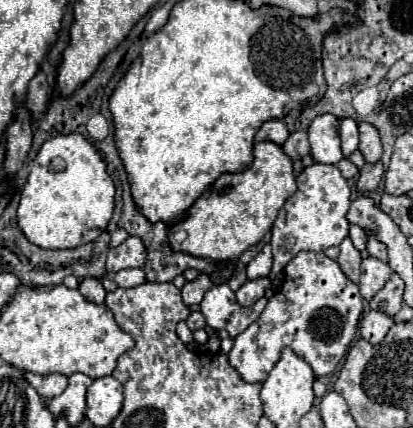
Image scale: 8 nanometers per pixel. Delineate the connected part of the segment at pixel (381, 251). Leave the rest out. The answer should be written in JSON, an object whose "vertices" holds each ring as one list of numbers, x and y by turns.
{"vertices":[[364,228,364,230,366,230,366,238,368,238,368,242,366,242,368,254,370,254,372,258,378,258,378,260,386,262,386,260,388,260,388,248,386,248,386,244,380,242,372,230,368,230,368,228]]}

